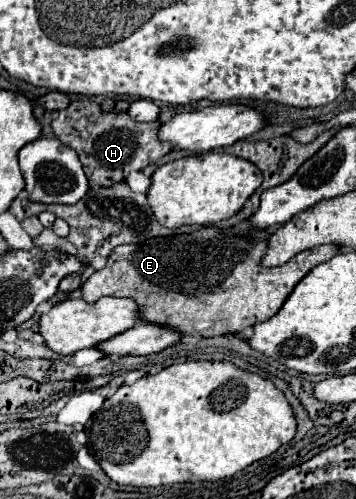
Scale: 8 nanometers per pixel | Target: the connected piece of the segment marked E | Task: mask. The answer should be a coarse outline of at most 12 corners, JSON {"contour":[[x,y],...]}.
{"contour":[[272,228],[116,246],[82,298],[182,334],[276,314],[336,244],[262,268]]}

